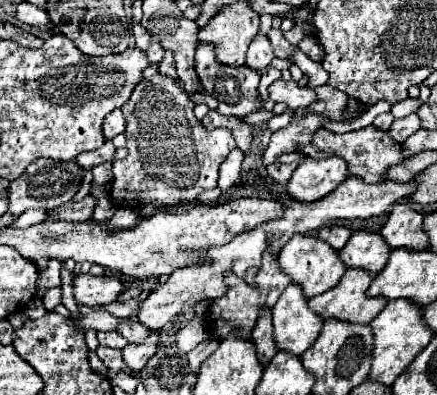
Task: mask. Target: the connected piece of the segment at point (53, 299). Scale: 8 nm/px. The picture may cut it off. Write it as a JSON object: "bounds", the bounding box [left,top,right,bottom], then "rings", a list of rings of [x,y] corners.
{"bounds":[42,287,62,312],"rings":[[[54,287],[54,289],[48,289],[42,303],[48,312],[54,311],[54,309],[61,304],[62,293],[60,287]]]}

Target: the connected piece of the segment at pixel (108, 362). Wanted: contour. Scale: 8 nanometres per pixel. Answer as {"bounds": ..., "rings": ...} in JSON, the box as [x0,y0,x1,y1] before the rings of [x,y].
{"bounds":[96,347,128,373],"rings":[[[98,347],[96,353],[100,355],[100,359],[104,361],[104,365],[110,369],[110,373],[116,373],[116,371],[126,371],[128,373],[128,367],[124,365],[122,357],[120,357],[120,351],[118,349],[108,349],[108,347]]]}

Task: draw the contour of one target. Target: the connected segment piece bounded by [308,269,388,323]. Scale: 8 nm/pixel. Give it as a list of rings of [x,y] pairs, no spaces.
[[[346,269],[344,277],[334,289],[312,297],[308,303],[312,311],[322,315],[322,319],[342,319],[350,323],[370,323],[380,309],[388,303],[382,297],[366,297],[374,275],[362,273],[362,269]]]

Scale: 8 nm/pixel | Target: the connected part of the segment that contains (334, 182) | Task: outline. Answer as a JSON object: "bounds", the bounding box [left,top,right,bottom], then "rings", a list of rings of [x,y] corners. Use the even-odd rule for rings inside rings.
{"bounds":[288,157,350,201],"rings":[[[328,157],[322,161],[304,159],[292,179],[288,181],[288,195],[298,201],[316,201],[334,191],[350,173],[342,157]]]}

